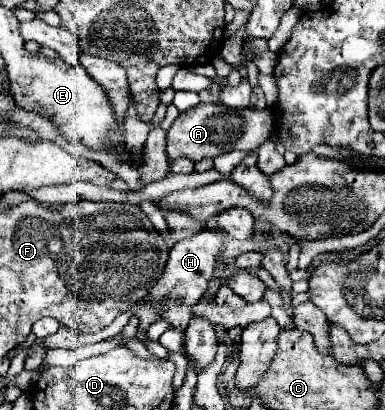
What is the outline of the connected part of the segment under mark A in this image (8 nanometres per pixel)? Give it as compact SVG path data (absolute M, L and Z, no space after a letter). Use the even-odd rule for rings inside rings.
M199 103L193 109L179 113L167 131L167 155L169 159L189 157L191 161L201 161L205 157L217 157L235 149L253 151L273 135L273 113L269 109L229 109L219 103Z

